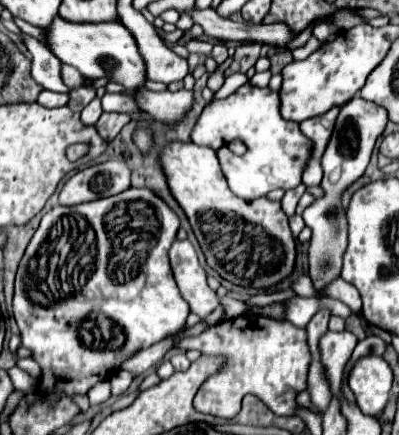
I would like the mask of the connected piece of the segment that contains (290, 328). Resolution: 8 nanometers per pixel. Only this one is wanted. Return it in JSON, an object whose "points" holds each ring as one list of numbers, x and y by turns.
{"points":[[242,315,242,317,236,317,236,319,224,319,218,325,200,333,198,337,182,339,178,343,178,347,186,349,186,351,188,349,198,349,206,357,218,355,218,357,224,359,220,369,200,385,200,389,194,397,194,407,196,407,196,411,202,411,202,413,232,419,240,411,242,397,252,393,252,395,260,397,276,415,292,415,294,409,298,407,296,405,296,395,306,389,306,373,308,373,308,365,310,365,306,331,292,325,286,319,270,319,270,317,262,317,262,315]]}

